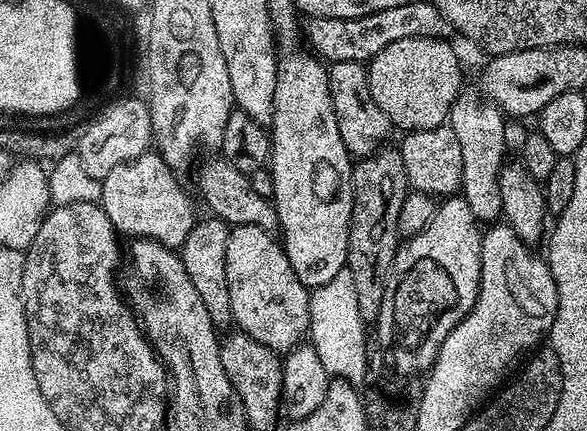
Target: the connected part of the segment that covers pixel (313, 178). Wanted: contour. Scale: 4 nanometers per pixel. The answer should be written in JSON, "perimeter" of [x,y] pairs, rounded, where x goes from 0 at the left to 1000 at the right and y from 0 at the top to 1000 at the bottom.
{"perimeter":[[[532,121],[492,123],[477,135],[465,232],[462,292],[463,471],[472,490],[475,550],[503,638],[532,675],[550,657],[564,657],[591,615],[595,520],[601,487],[601,387],[589,350],[564,239],[559,158]]]}

